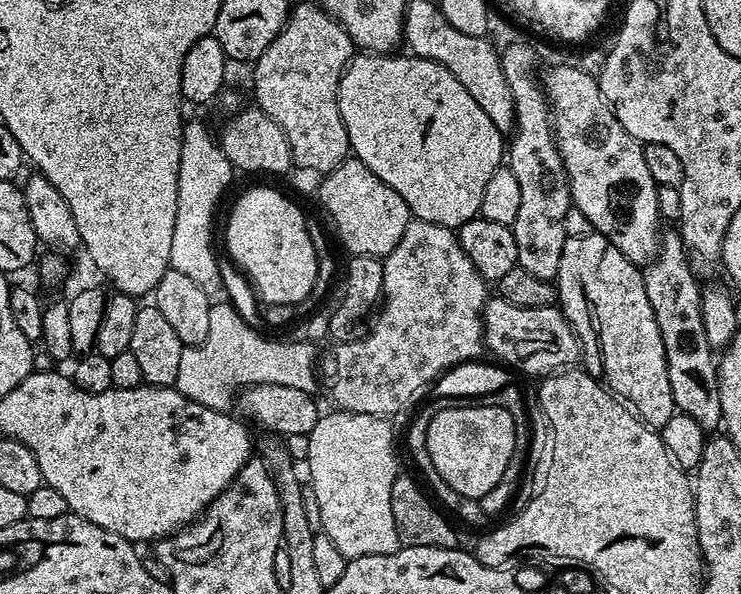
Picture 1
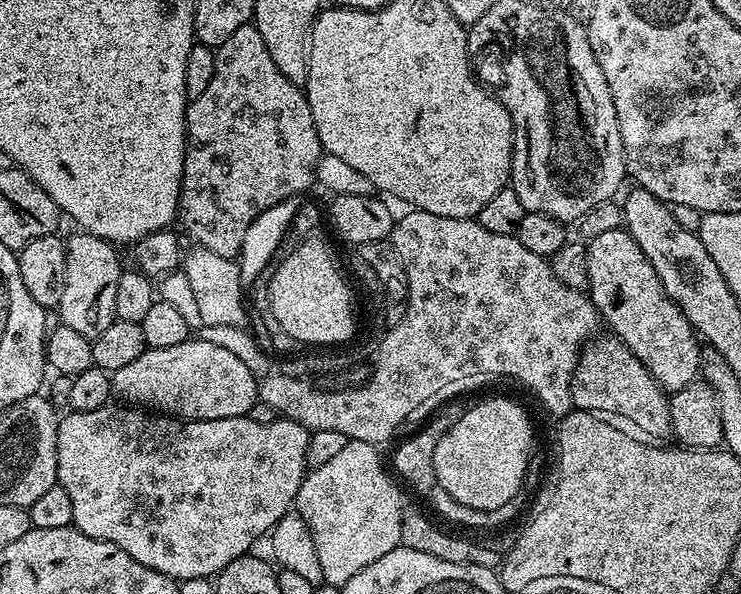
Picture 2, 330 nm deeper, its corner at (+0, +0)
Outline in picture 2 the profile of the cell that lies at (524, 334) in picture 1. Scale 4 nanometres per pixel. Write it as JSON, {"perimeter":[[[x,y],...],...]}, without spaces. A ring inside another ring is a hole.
{"perimeter":[[[597,335],[580,350],[580,357],[572,375],[573,409],[597,414],[613,412],[614,415],[637,424],[645,432],[645,437],[671,437],[673,428],[668,405],[669,393],[623,342],[616,339],[615,335],[607,335]]]}

